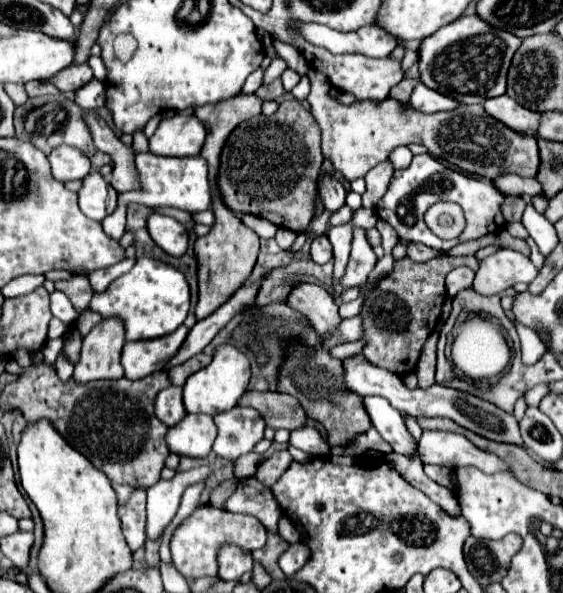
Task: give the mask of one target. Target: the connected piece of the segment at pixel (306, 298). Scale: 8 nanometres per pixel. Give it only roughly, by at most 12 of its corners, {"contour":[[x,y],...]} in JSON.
{"contour":[[298,285],[288,305],[308,317],[320,337],[342,321],[320,285]]}

